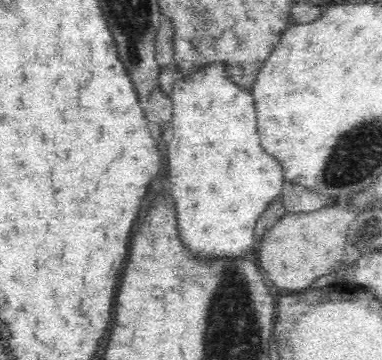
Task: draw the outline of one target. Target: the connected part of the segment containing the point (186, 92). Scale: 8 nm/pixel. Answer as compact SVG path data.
M212 63L199 73L177 80L170 98L173 115L172 142L168 144L168 194L176 206L182 246L200 262L254 257L258 247L254 232L259 216L281 196L285 184L278 162L260 148L252 95L232 85L224 77L222 65Z

